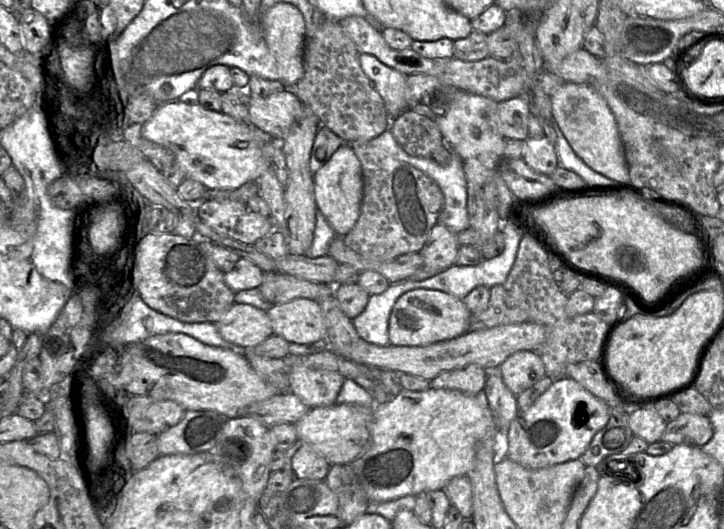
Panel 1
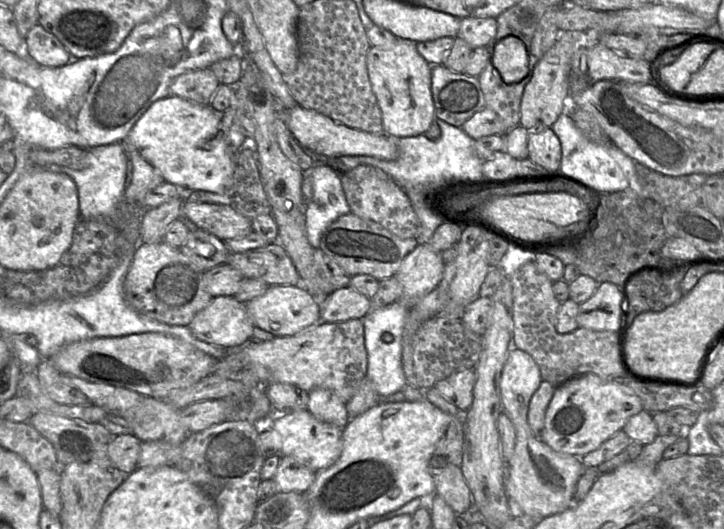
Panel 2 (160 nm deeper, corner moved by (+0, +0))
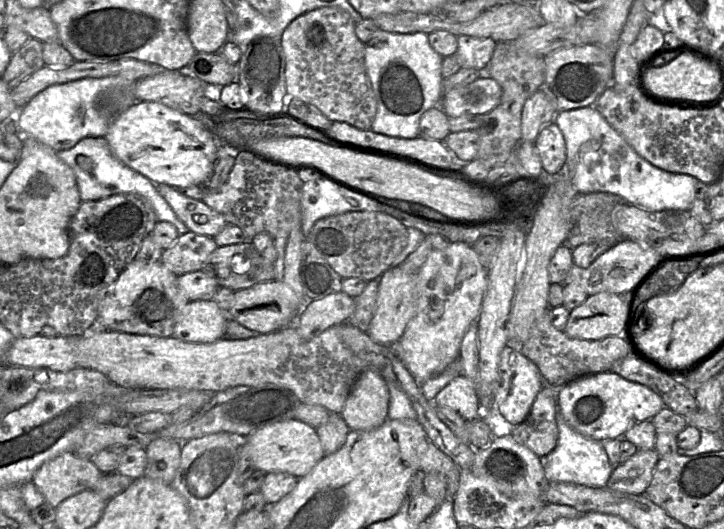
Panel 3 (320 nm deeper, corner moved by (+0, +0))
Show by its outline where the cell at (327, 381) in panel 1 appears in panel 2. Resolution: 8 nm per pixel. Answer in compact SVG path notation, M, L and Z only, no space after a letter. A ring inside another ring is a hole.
M314 388L308 392L307 410L318 420L344 429L351 417L345 403L330 389Z

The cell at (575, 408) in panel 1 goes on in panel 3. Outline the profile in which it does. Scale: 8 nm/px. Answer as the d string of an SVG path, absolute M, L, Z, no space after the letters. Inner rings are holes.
M612 371L580 377L562 386L557 396L558 408L565 421L580 434L597 440L624 439L623 434L634 424L644 420L651 420L665 406L662 398L645 385L627 380Z

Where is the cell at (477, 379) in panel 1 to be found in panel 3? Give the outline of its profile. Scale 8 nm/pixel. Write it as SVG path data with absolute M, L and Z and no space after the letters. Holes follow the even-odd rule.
M461 374L445 386L433 401L435 406L450 408L466 421L480 419L481 404L475 383Z

